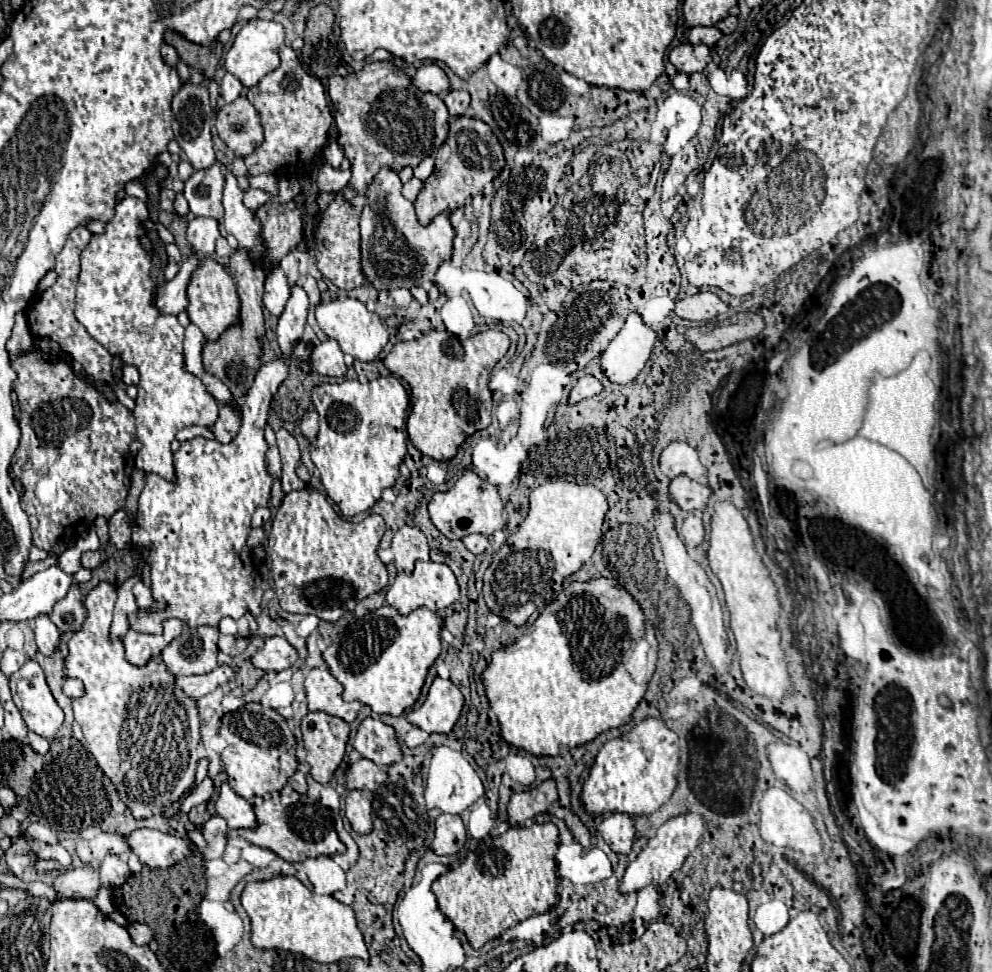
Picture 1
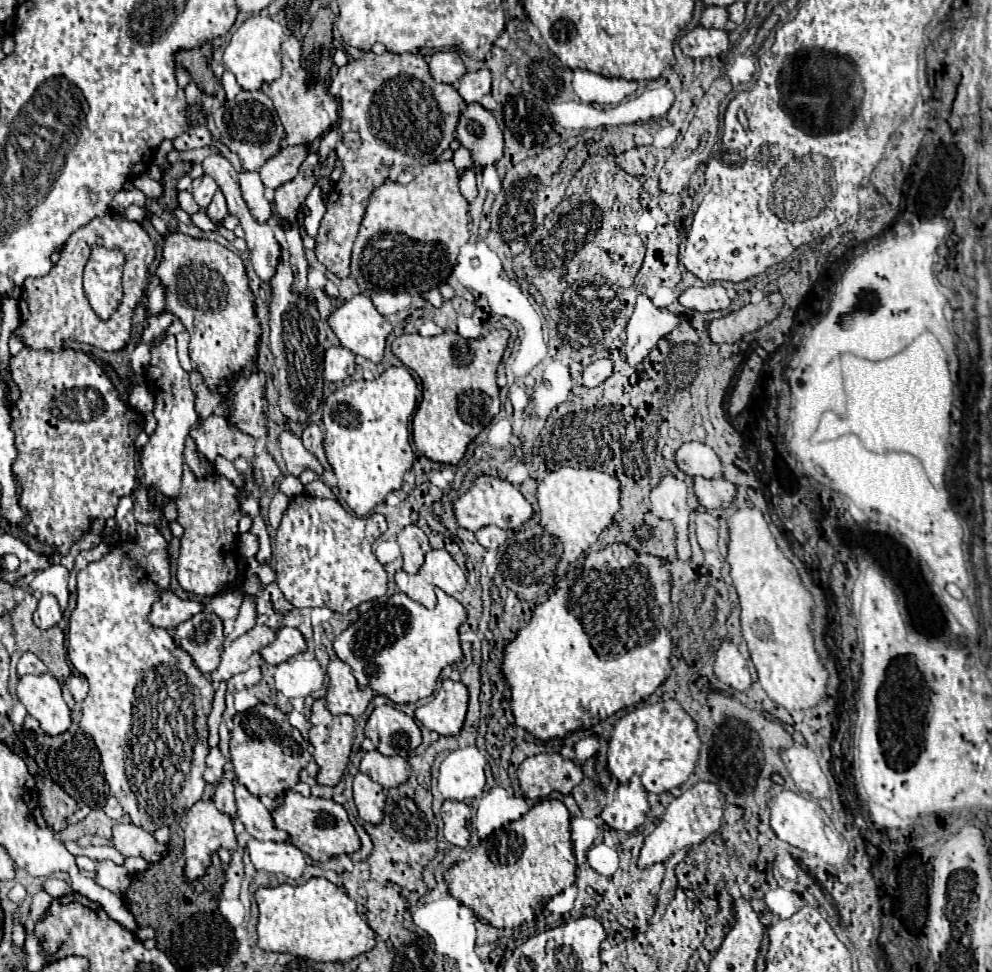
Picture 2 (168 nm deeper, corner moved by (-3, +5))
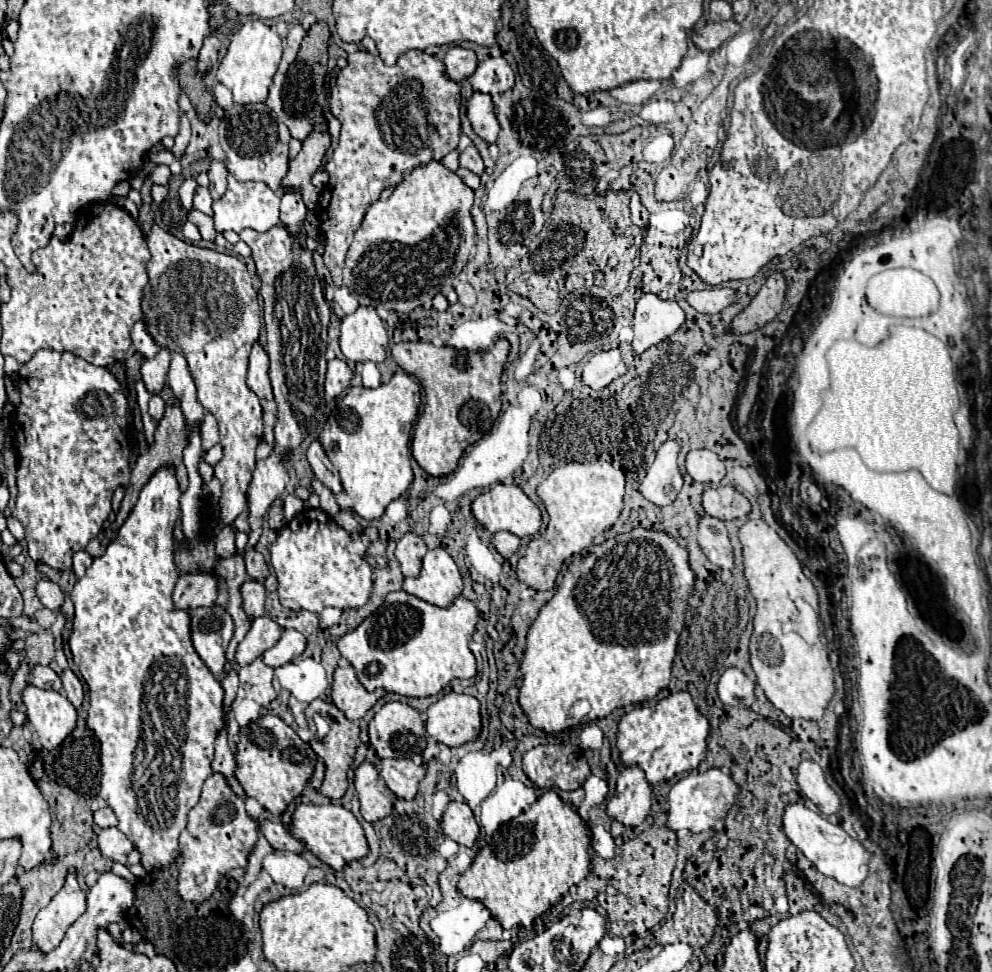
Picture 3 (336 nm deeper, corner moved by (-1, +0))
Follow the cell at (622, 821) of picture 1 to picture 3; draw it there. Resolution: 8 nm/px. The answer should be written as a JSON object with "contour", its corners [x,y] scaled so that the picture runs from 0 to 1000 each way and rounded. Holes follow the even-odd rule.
{"contour":[[[629,787],[621,806],[621,816],[613,822],[613,838],[631,851],[645,849],[655,836],[657,812],[643,787]]]}

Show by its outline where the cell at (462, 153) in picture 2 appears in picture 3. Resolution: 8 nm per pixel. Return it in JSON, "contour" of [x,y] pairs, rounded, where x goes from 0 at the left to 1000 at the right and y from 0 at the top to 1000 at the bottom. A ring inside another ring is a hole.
{"contour":[[[472,149],[472,151],[466,155],[466,159],[464,159],[464,170],[470,172],[470,174],[474,174],[474,176],[480,178],[480,180],[486,180],[486,178],[488,178],[488,168],[486,168],[486,162],[484,162],[480,149]]]}

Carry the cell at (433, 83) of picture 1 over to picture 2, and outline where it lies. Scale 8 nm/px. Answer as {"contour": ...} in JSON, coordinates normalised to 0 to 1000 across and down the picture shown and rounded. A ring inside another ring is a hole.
{"contour":[[[440,53],[435,56],[431,68],[433,68],[433,78],[446,86],[458,88],[470,76],[470,70],[462,53]]]}

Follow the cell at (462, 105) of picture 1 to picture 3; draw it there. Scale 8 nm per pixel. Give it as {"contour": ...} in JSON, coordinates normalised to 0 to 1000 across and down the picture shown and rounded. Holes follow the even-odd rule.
{"contour":[[[494,59],[482,65],[478,77],[474,79],[476,92],[484,96],[508,96],[518,87],[518,73],[508,59]]]}

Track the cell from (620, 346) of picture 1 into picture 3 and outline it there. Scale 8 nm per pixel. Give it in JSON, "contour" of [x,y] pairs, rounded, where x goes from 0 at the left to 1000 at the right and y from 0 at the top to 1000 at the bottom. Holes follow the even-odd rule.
{"contour":[[[659,301],[647,303],[641,312],[639,324],[639,361],[649,363],[653,357],[669,351],[681,343],[690,330],[692,324],[681,310],[665,308]]]}

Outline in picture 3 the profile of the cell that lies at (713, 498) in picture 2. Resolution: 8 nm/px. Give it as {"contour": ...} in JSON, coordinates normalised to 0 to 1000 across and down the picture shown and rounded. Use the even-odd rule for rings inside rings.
{"contour":[[[740,501],[712,503],[708,511],[708,520],[716,532],[722,532],[728,536],[752,532],[756,528],[756,515]]]}

